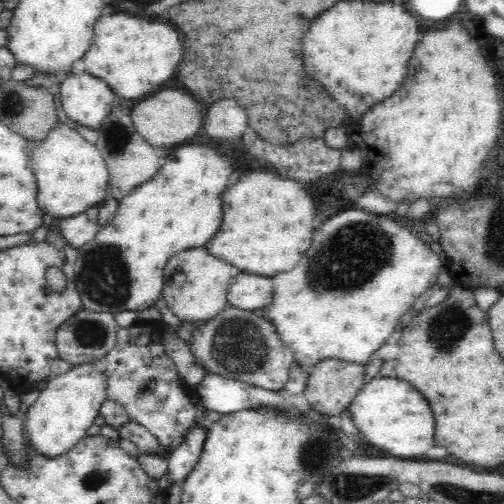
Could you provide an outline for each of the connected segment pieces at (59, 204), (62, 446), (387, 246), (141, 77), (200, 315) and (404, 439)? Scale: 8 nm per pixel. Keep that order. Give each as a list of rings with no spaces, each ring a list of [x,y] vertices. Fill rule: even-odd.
[[[60,123],[48,136],[48,140],[38,143],[31,154],[31,169],[36,184],[36,203],[43,214],[52,215],[56,222],[64,222],[78,214],[94,208],[106,197],[109,197],[109,172],[99,150],[95,145],[84,139],[84,133],[80,130],[72,130]]]
[[[92,364],[74,365],[70,372],[53,376],[24,416],[23,435],[30,451],[47,460],[56,460],[86,438],[86,430],[94,424],[94,418],[99,415],[106,398],[105,390],[103,373],[96,372]]]
[[[346,209],[346,212],[342,214],[336,214],[320,224],[314,232],[314,240],[312,240],[312,246],[310,250],[300,258],[300,262],[292,268],[292,270],[286,271],[282,274],[276,274],[272,278],[274,285],[274,300],[263,308],[262,318],[265,318],[276,330],[276,335],[280,338],[284,345],[293,353],[295,358],[295,366],[297,366],[302,372],[307,372],[308,376],[310,372],[320,365],[320,362],[324,360],[338,360],[345,362],[345,364],[354,364],[356,366],[365,367],[372,356],[386,344],[386,340],[392,336],[394,332],[394,326],[400,322],[404,313],[410,308],[414,307],[414,302],[419,296],[429,287],[432,286],[438,280],[438,272],[443,266],[439,257],[432,252],[427,243],[427,239],[417,236],[413,231],[408,229],[405,224],[400,223],[397,219],[391,216],[372,214],[368,211],[362,211],[359,209]]]
[[[128,14],[102,16],[94,26],[90,51],[83,59],[86,73],[106,83],[118,98],[140,102],[176,74],[183,58],[181,40],[168,24],[142,22],[142,18]]]
[[[203,248],[178,252],[164,267],[162,300],[181,322],[193,325],[209,322],[226,308],[227,292],[235,274],[232,266],[212,258]]]
[[[373,377],[366,380],[348,409],[355,427],[364,434],[363,440],[384,455],[410,459],[434,446],[434,418],[428,402],[408,382],[398,377]]]

